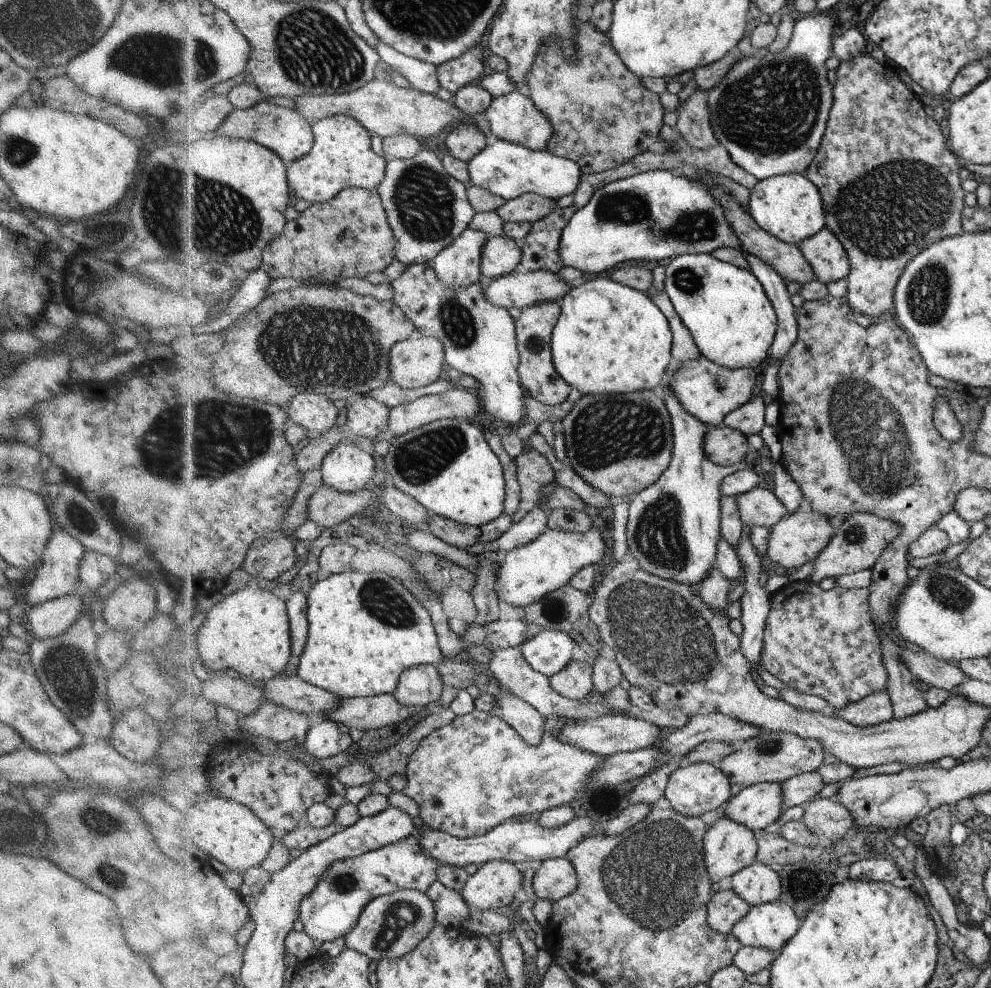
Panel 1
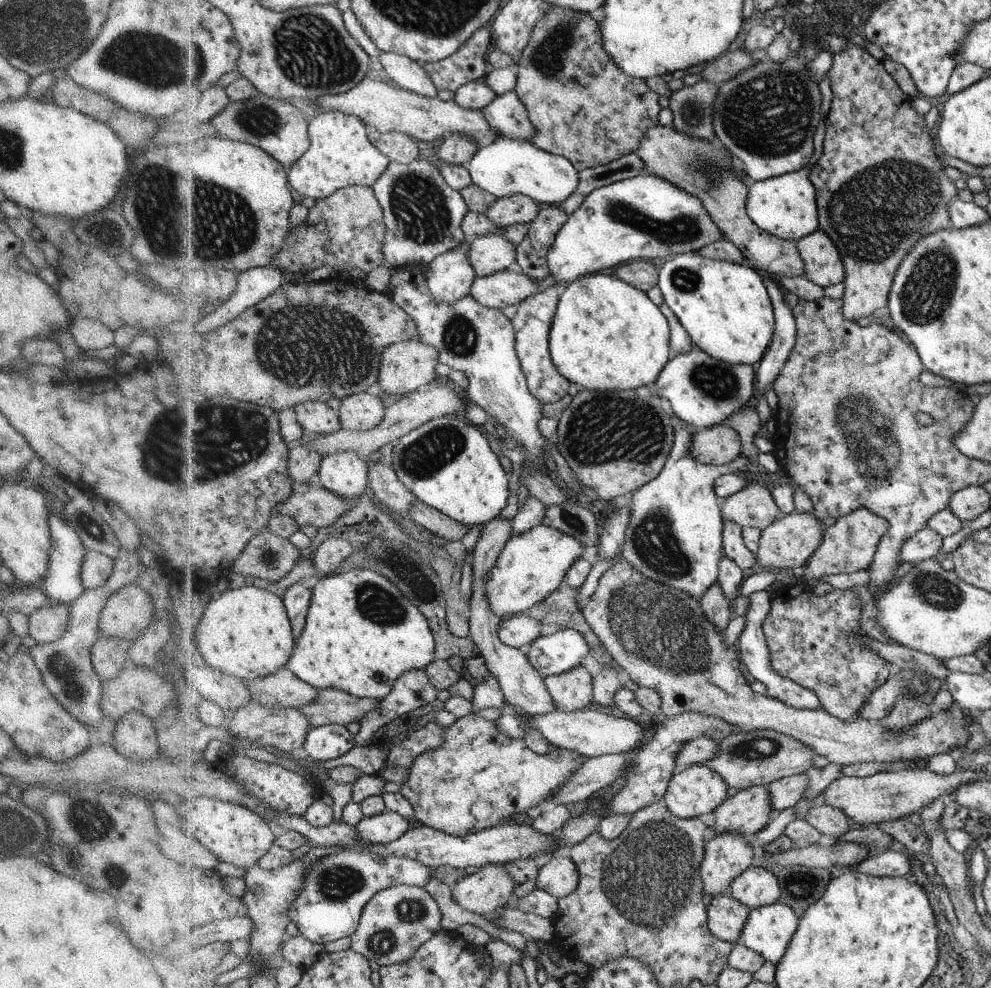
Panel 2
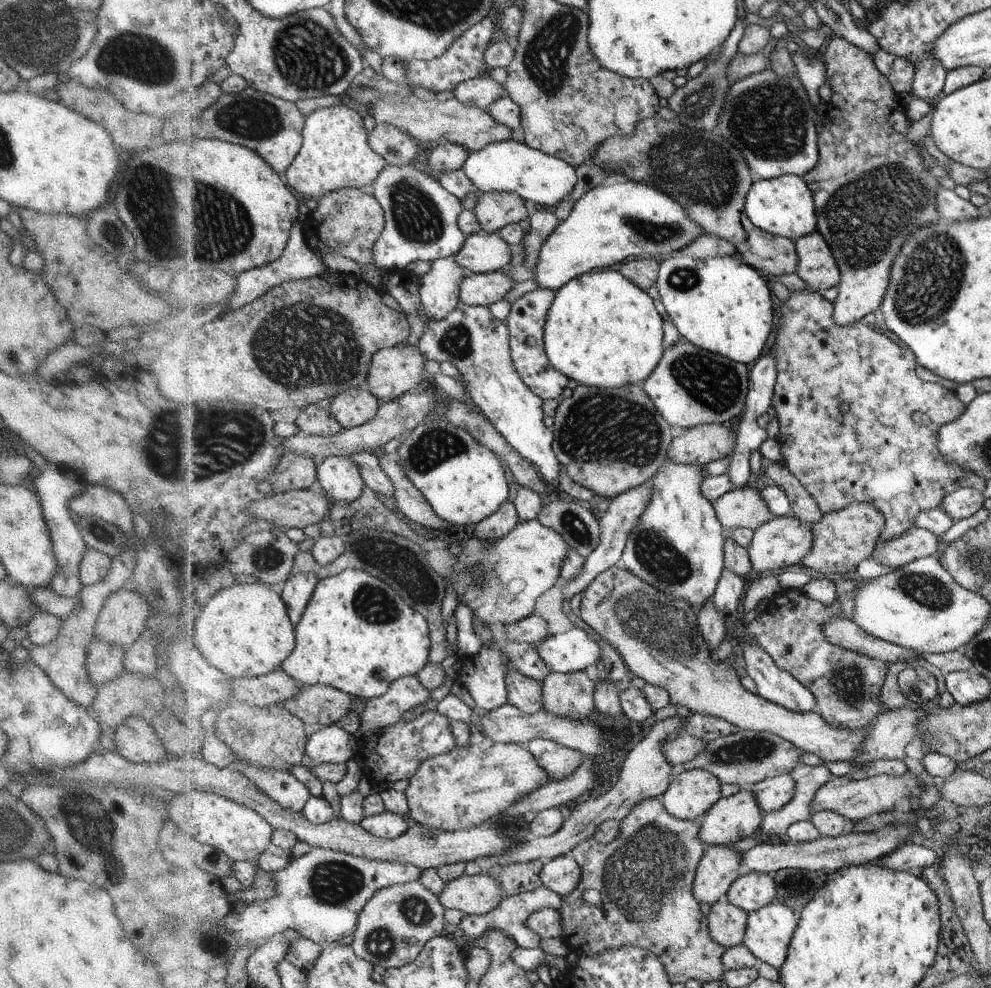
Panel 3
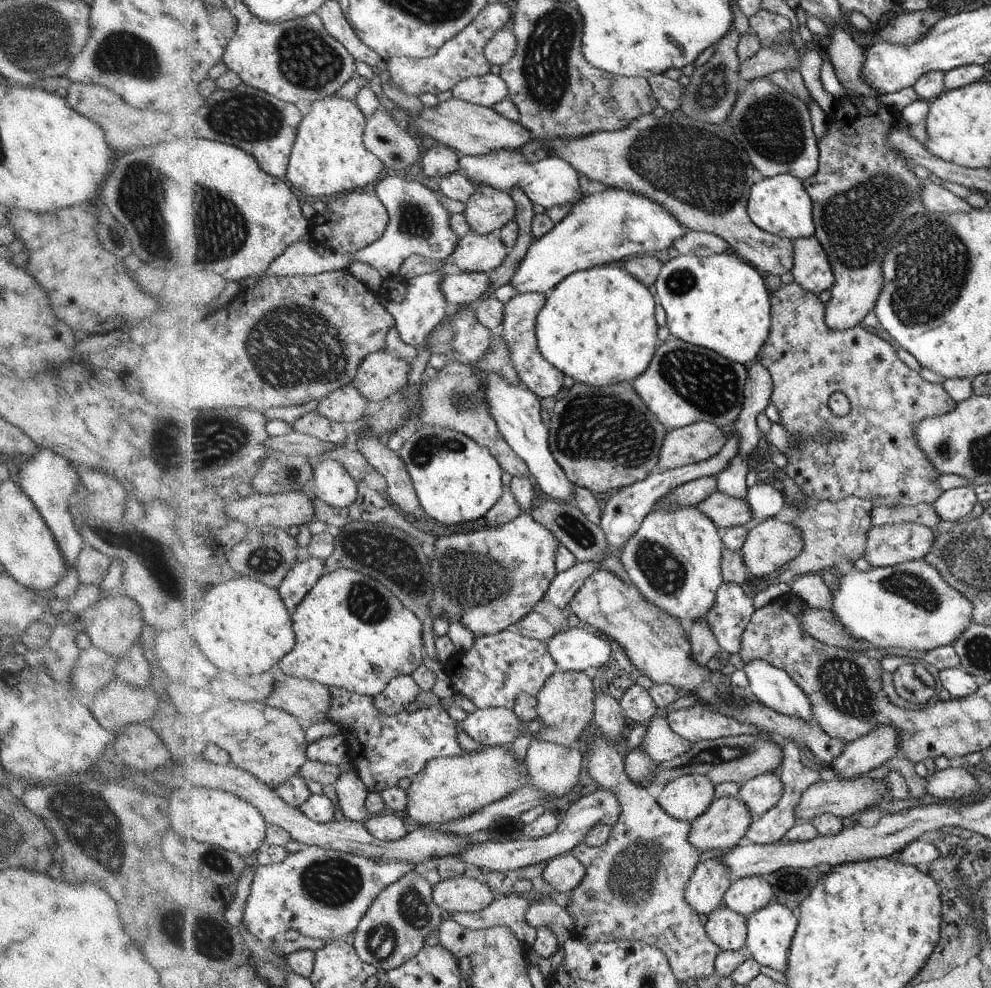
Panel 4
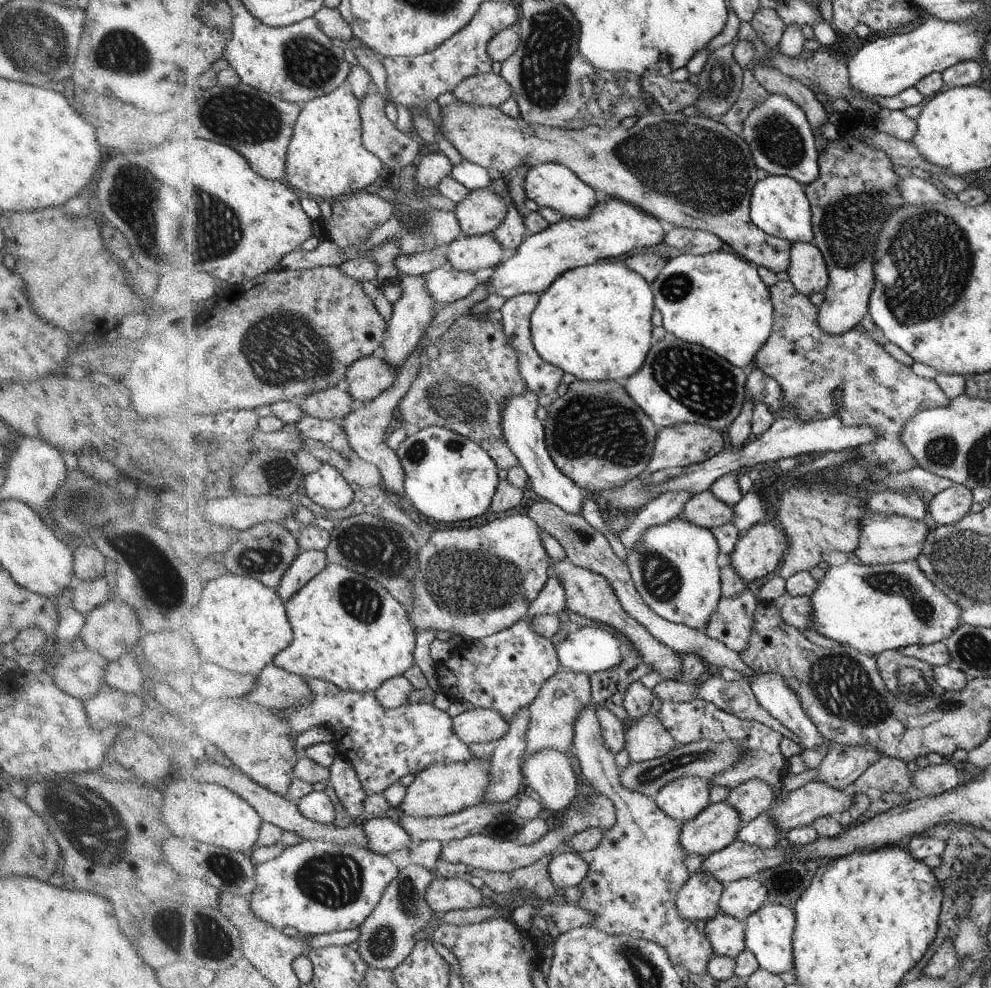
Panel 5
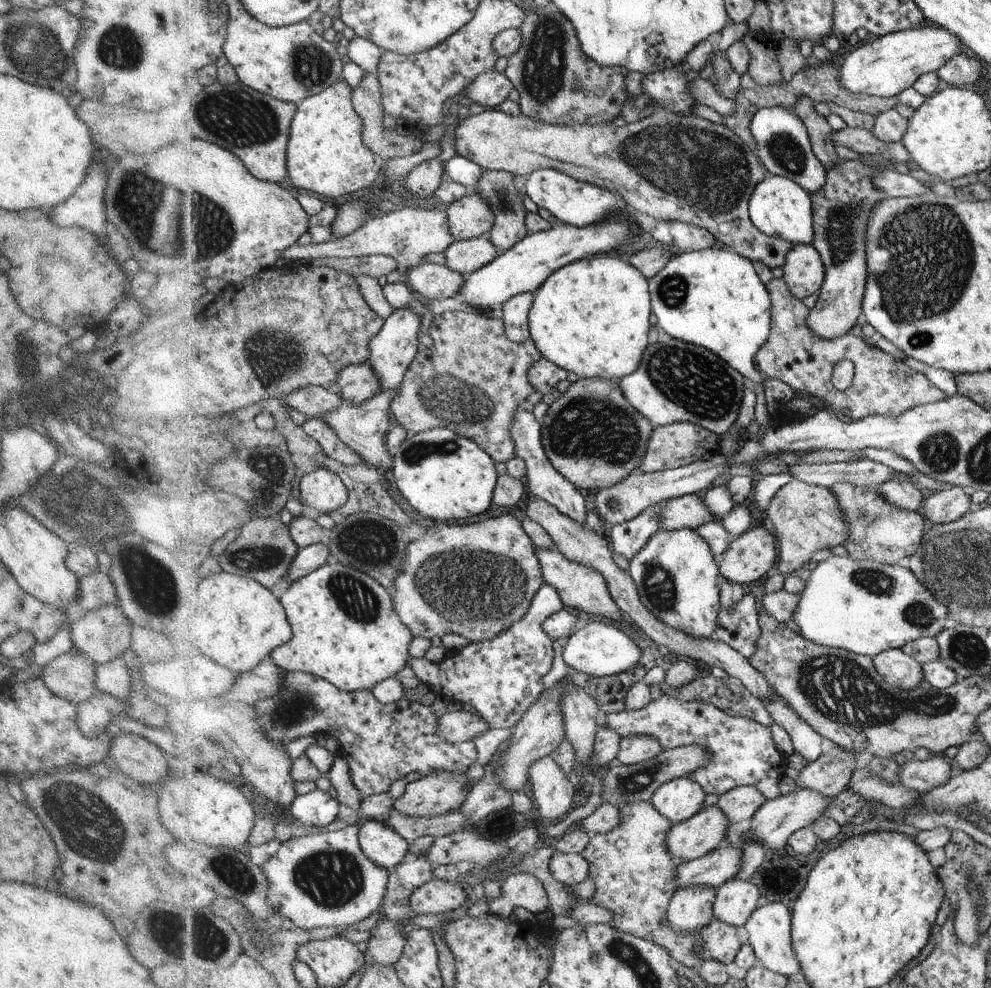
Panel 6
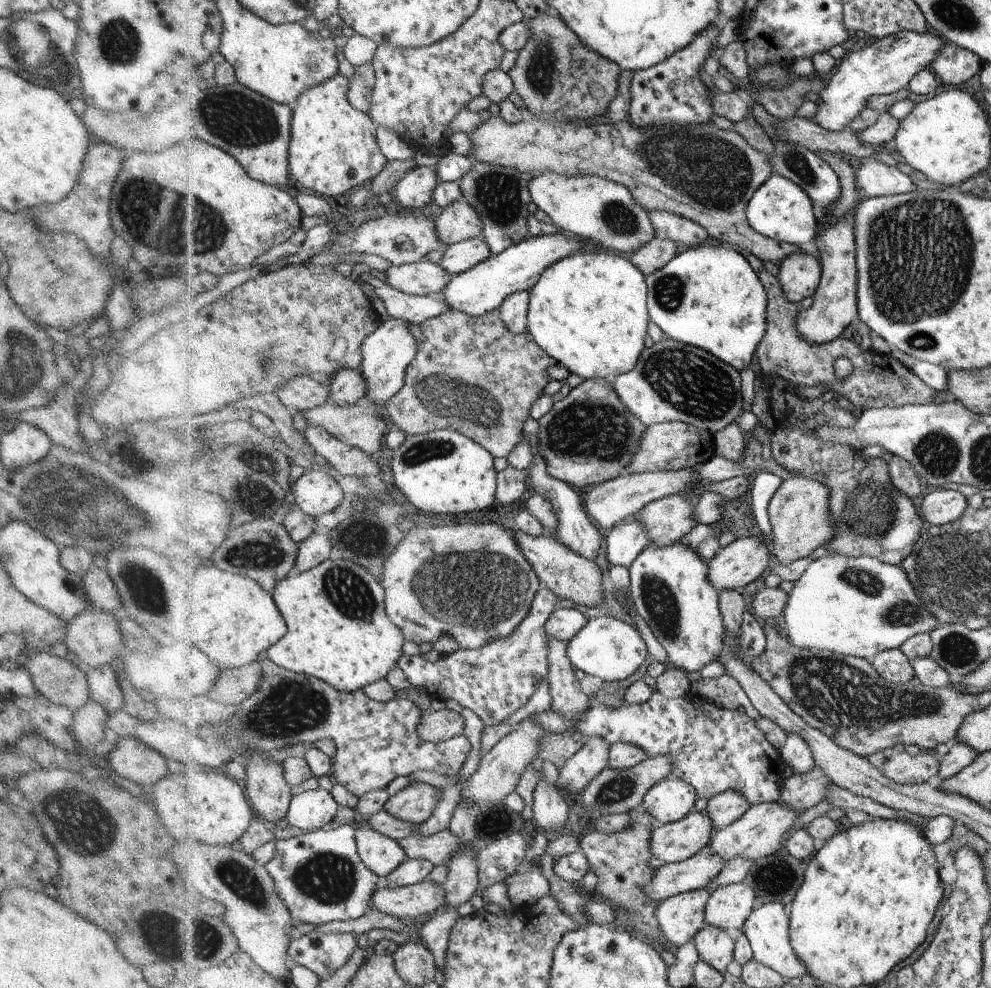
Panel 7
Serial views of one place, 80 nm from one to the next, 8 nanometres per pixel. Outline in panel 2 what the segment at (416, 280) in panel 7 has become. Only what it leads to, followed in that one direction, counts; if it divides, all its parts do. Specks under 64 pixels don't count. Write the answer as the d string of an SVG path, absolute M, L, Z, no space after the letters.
M506 270L476 278L469 293L481 305L503 309L512 304L518 306L524 299L538 293L535 280L524 273Z

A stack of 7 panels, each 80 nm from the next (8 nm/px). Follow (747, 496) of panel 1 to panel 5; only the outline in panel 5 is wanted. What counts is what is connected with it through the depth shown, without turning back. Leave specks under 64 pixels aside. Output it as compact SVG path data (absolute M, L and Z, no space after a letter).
M706 490L684 502L684 510L678 514L678 518L711 530L732 523L735 520L735 508L718 500L711 490Z

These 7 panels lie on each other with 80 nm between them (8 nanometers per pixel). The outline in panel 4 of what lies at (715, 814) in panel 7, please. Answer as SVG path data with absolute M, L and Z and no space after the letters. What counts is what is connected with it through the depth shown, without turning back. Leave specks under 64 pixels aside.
M764 773L750 778L748 782L742 782L736 798L744 801L754 821L778 804L778 800L782 798L782 792L784 792L784 786L779 775Z

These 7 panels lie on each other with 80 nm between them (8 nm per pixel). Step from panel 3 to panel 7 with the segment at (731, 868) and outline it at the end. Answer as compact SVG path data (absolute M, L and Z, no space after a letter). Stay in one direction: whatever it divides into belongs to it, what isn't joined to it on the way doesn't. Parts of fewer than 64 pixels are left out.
M694 889L672 895L660 902L656 918L663 935L674 948L682 947L685 942L698 934L706 924L707 900L711 890Z

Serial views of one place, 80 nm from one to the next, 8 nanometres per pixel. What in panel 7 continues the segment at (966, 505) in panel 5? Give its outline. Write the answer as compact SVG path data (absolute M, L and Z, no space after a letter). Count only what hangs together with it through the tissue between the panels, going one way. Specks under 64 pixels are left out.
M938 488L924 497L920 510L930 525L954 523L966 510L966 498L959 491Z

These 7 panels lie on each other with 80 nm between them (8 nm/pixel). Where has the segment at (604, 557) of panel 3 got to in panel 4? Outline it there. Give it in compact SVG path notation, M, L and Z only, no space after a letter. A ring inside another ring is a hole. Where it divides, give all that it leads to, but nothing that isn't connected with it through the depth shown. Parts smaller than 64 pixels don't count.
M734 430L727 438L727 445L723 448L723 451L719 455L715 455L712 459L675 469L666 469L662 474L648 475L643 481L631 484L630 487L624 487L622 490L616 490L616 492L612 493L612 496L606 505L604 505L601 523L599 523L604 531L607 546L611 554L620 558L626 541L640 528L644 517L650 512L653 505L661 497L664 497L668 491L672 491L675 487L688 481L693 481L694 479L710 476L717 477L720 472L723 472L729 466L729 463L737 456L738 452L740 452L738 432ZM590 559L589 561L576 563L566 572L558 572L555 578L552 579L547 594L543 596L544 600L550 601L563 609L571 603L576 592L585 584L586 579L589 579L596 571L600 571L600 564L601 562L598 559L595 561Z

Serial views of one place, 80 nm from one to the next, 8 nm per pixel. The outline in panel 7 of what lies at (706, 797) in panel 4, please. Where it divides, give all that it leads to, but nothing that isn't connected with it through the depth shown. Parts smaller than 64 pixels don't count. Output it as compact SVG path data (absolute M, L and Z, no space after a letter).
M670 776L646 793L641 808L660 824L668 824L683 819L690 810L694 810L697 799L698 793L688 781Z

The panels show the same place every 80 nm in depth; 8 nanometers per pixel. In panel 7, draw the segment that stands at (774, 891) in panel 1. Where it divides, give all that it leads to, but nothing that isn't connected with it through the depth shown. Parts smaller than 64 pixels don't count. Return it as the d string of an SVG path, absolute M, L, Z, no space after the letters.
M743 883L718 886L707 900L706 924L739 932L754 908L754 890Z

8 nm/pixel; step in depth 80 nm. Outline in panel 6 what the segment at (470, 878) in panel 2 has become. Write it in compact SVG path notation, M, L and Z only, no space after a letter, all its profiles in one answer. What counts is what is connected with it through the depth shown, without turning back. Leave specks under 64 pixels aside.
M433 879L410 896L410 908L418 915L448 914L463 909L473 901L468 901L460 884Z

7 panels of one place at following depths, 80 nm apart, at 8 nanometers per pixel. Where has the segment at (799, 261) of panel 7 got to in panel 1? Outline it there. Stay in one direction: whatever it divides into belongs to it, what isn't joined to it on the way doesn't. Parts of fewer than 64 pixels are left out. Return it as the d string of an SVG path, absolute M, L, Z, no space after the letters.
M828 227L804 239L798 247L815 270L816 280L824 284L846 279L851 272L847 249Z

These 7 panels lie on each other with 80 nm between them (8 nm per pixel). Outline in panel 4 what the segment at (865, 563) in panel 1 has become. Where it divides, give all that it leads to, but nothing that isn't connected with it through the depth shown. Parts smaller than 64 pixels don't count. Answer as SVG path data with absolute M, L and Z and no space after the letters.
M848 496L838 502L820 500L798 506L796 509L799 517L791 523L802 532L804 547L795 560L787 563L788 568L779 580L790 585L798 576L809 573L819 574L825 569L833 570L836 560L840 560L842 556L851 562L864 557L864 552L867 551L867 535L874 525L871 522L873 504L868 498Z

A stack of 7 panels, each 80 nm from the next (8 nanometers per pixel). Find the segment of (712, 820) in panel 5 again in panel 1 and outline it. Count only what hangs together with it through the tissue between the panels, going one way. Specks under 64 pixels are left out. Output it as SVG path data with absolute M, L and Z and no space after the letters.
M754 783L728 801L724 815L754 831L772 829L783 811L783 784Z

